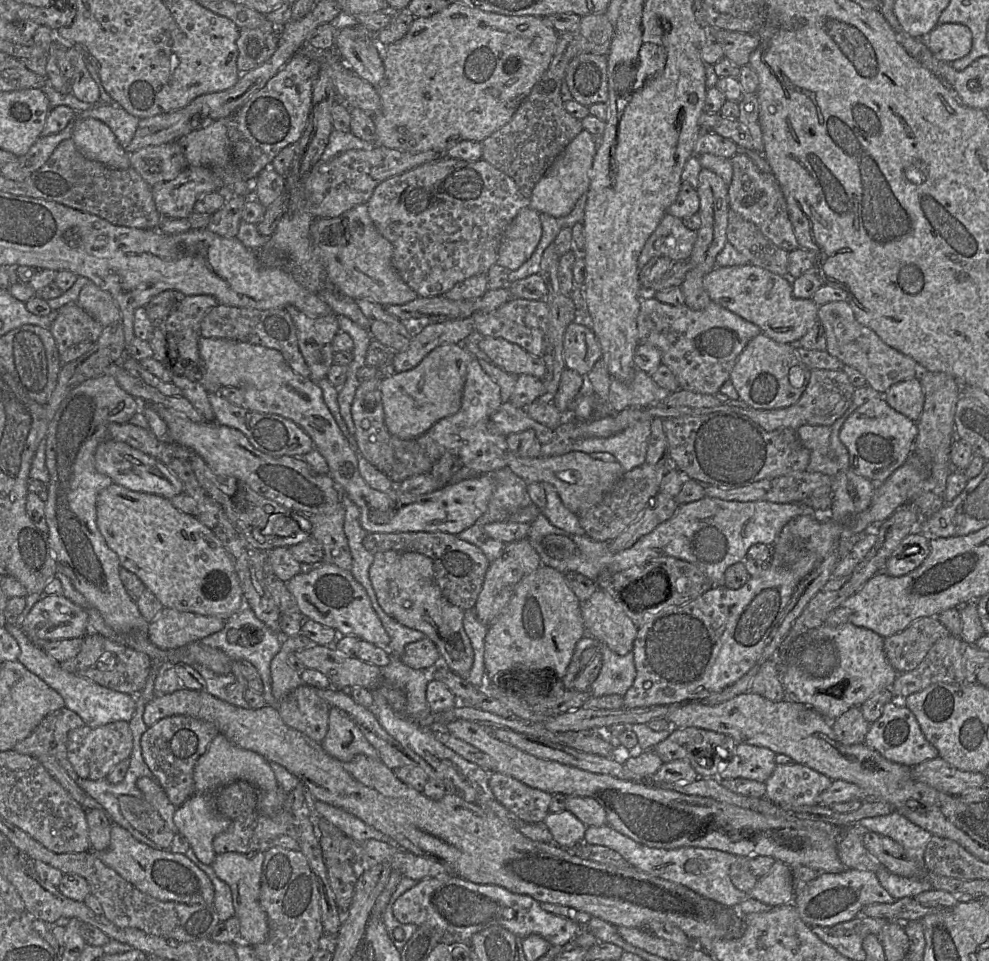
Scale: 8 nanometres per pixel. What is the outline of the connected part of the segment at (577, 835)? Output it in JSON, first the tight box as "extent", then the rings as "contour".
{"extent":[544,810,588,849],"contour":[[[568,810],[549,813],[544,824],[551,832],[553,842],[565,849],[572,849],[583,842],[588,827]]]}

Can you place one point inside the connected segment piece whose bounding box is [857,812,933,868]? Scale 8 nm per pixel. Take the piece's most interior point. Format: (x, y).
(914, 839)

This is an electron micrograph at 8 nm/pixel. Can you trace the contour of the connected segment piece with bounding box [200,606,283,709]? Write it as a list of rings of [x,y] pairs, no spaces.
[[[244,606],[226,620],[224,628],[215,634],[200,640],[206,646],[222,650],[233,661],[248,661],[252,664],[261,676],[264,686],[263,697],[267,705],[278,709],[278,703],[272,694],[270,664],[275,655],[281,650],[283,636],[272,631],[261,620],[257,618],[253,610]]]

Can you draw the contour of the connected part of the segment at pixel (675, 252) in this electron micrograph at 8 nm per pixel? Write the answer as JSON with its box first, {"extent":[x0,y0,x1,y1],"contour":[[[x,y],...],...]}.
{"extent":[638,213,697,270],"contour":[[[666,213],[644,245],[638,258],[639,270],[656,257],[668,257],[673,262],[688,260],[696,240],[697,231],[688,229],[682,219]]]}

